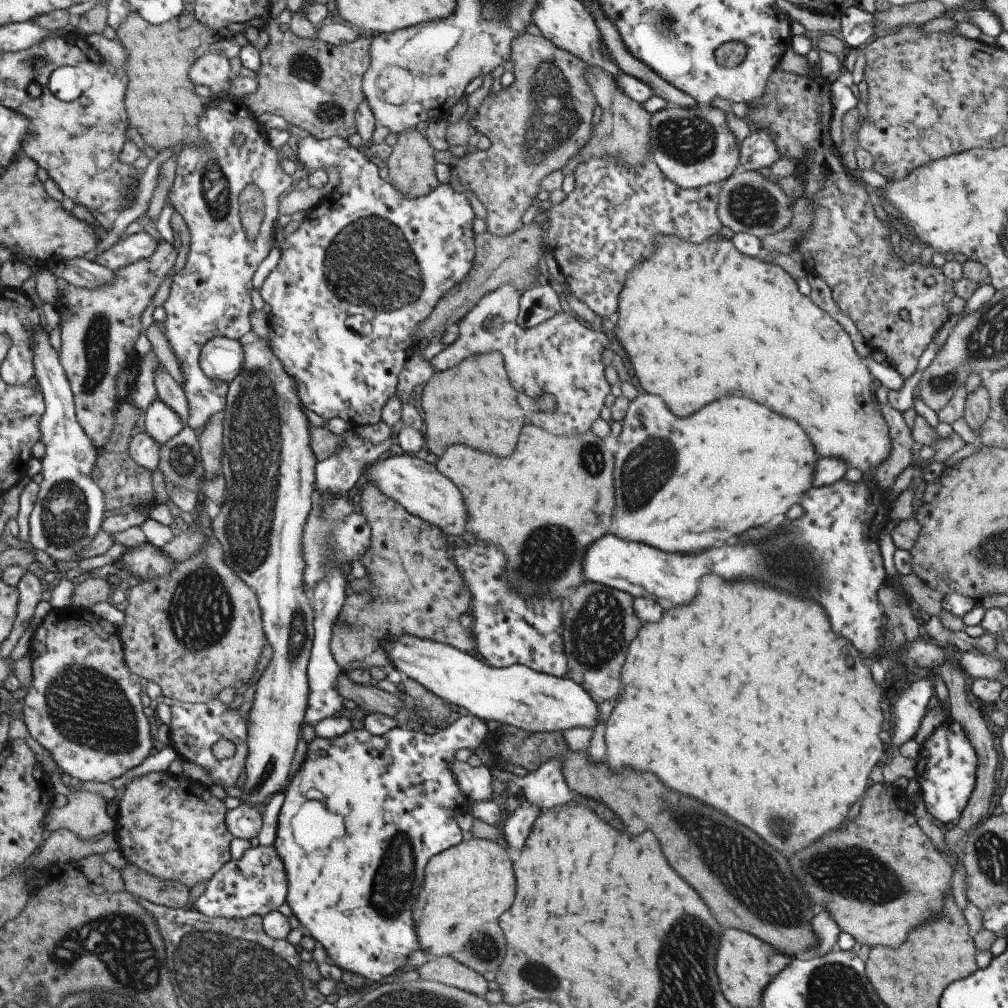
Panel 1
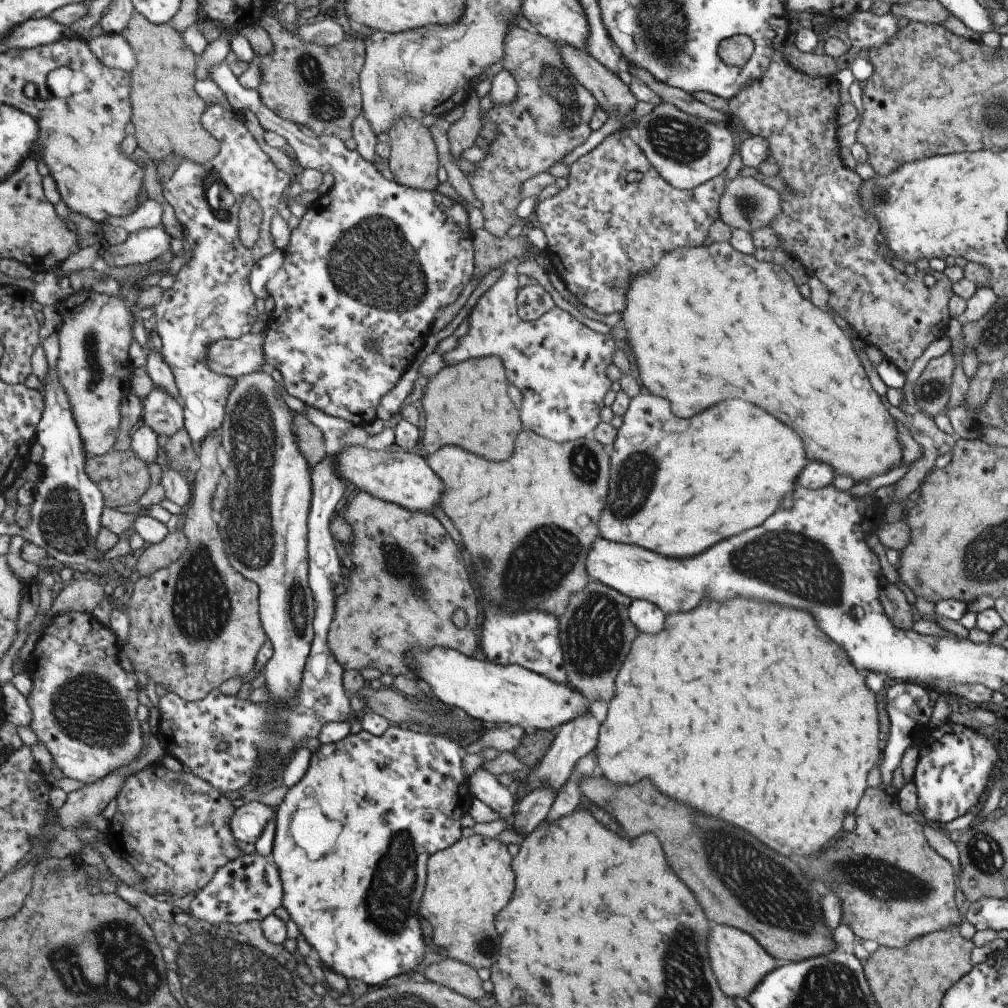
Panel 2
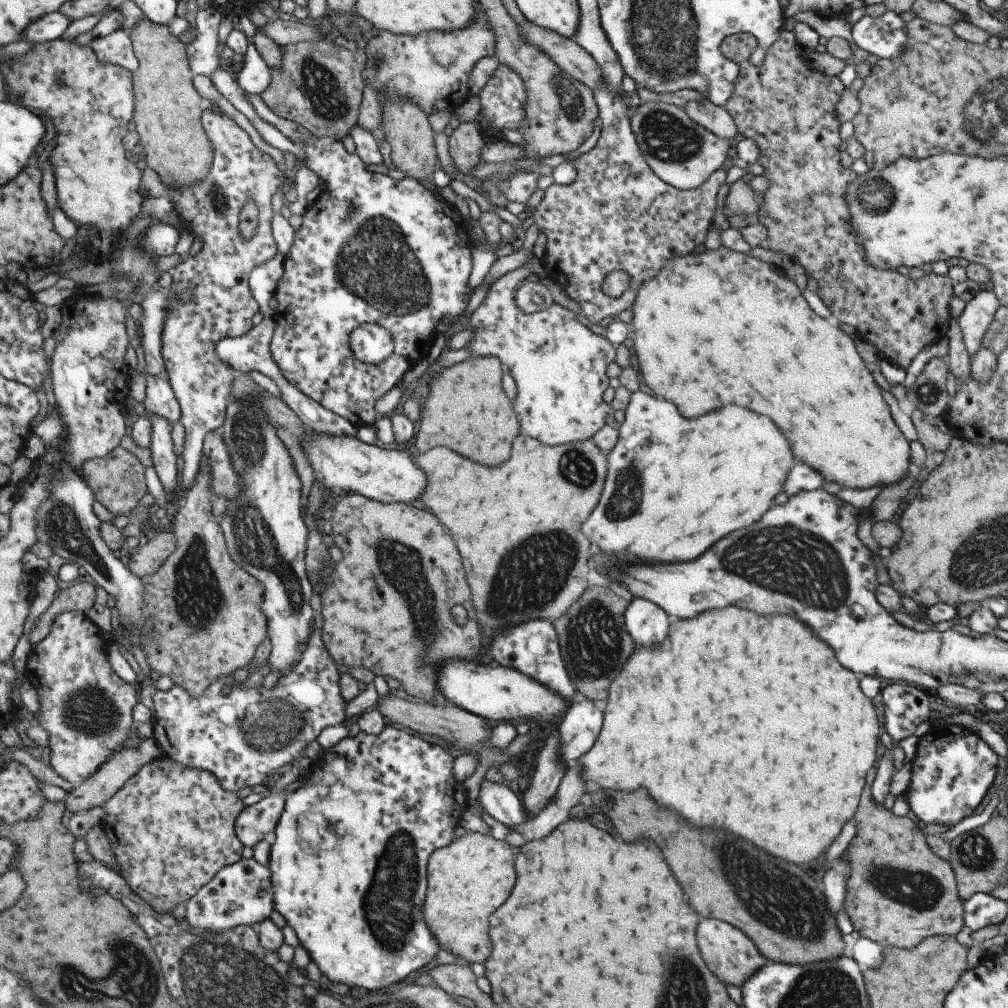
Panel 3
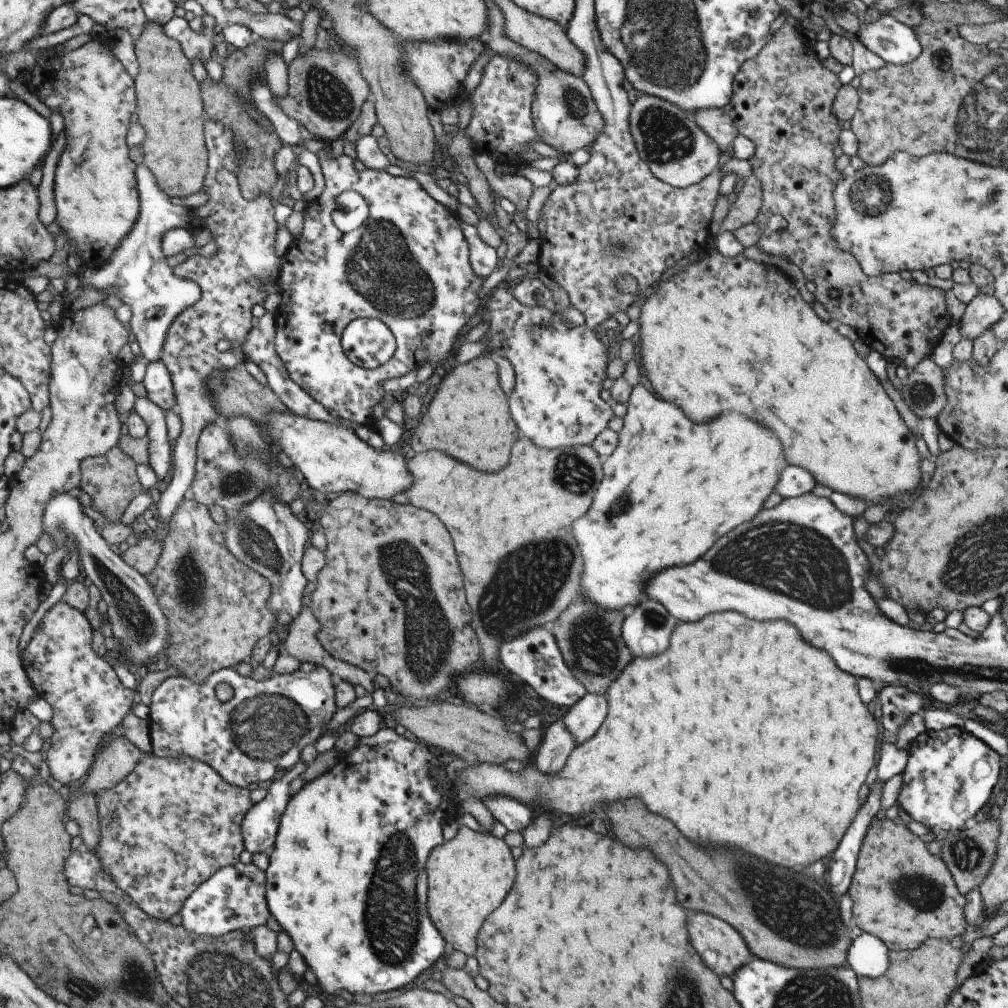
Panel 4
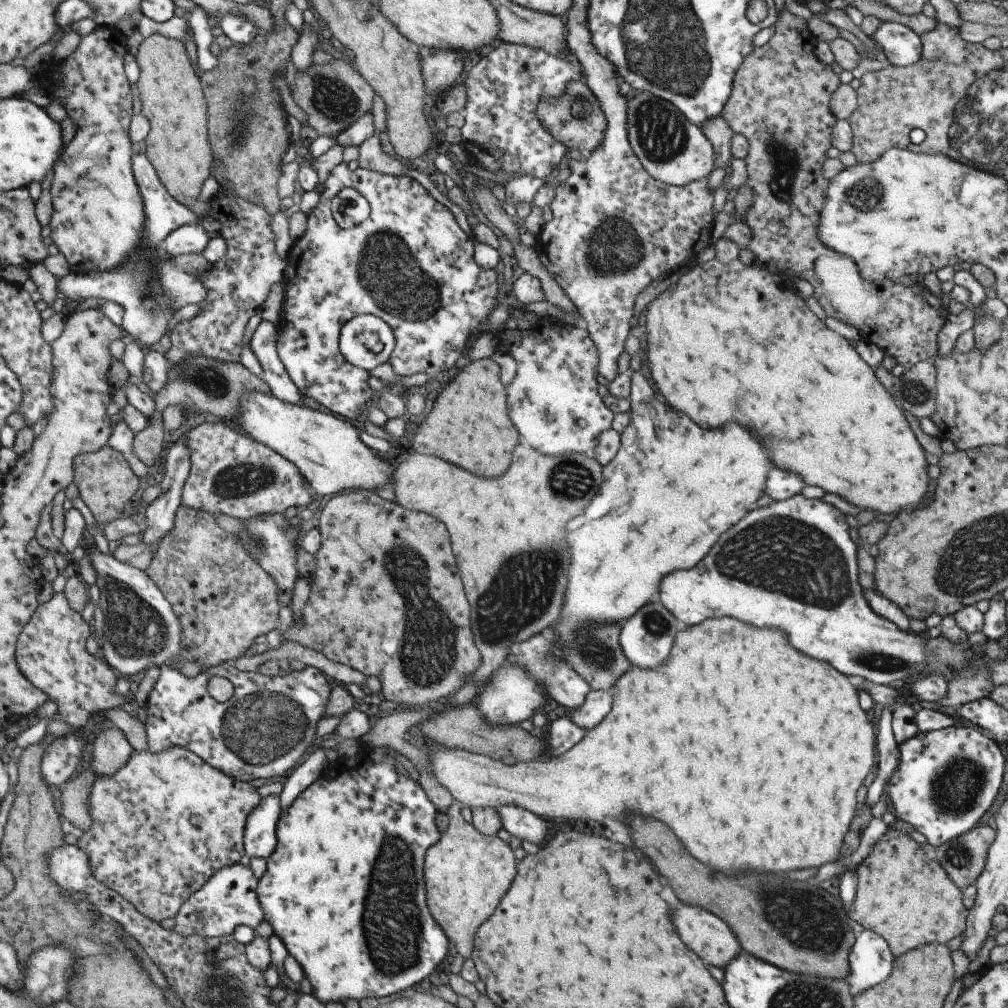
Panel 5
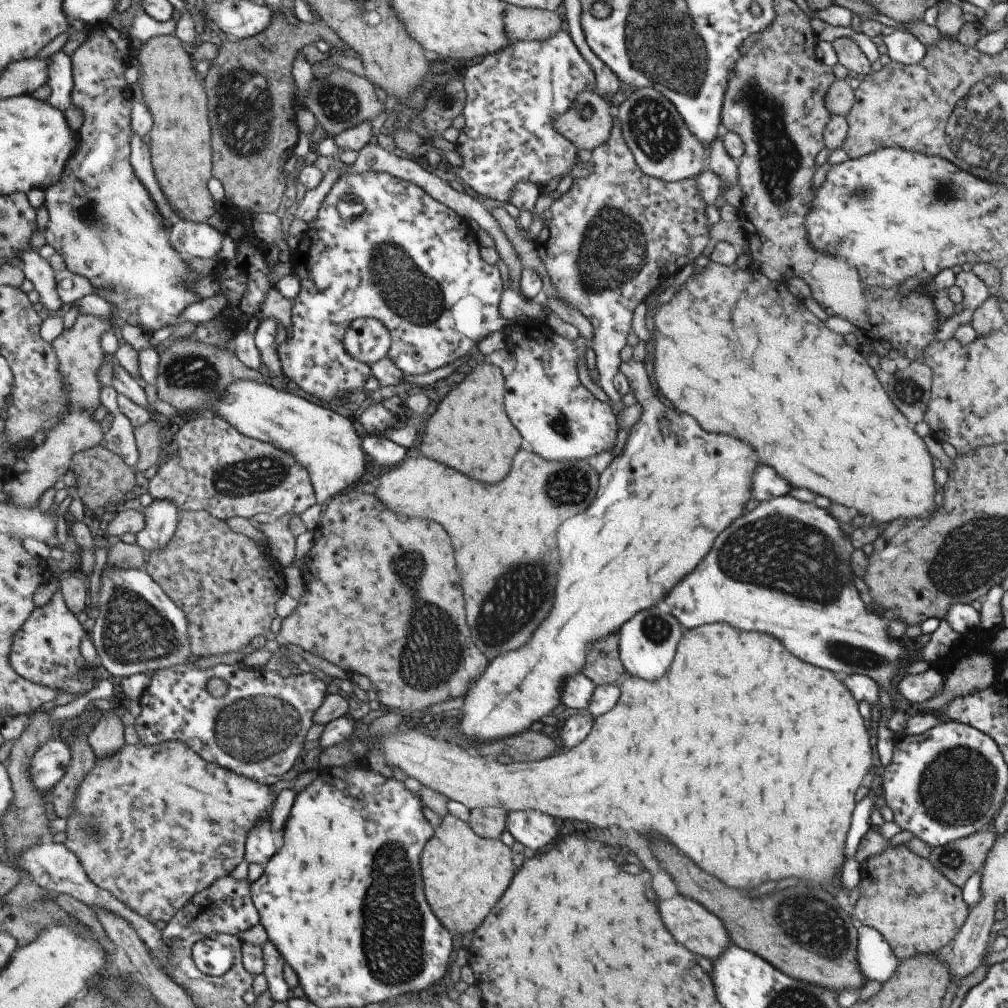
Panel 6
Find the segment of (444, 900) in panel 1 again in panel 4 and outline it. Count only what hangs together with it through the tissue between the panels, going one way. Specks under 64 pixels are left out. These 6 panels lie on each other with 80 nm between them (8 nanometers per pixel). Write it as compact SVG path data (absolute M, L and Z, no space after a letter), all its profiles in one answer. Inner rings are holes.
M458 824L457 834L433 847L426 857L426 908L444 942L465 956L474 956L482 922L507 896L515 866L509 847L491 833L478 833Z

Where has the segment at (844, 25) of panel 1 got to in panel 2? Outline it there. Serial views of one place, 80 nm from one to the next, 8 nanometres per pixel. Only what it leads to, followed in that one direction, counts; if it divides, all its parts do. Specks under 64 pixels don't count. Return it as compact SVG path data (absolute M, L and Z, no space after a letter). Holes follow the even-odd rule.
M857 9L846 16L844 23L849 44L865 50L886 43L902 24L889 12L886 15L876 15L871 11Z

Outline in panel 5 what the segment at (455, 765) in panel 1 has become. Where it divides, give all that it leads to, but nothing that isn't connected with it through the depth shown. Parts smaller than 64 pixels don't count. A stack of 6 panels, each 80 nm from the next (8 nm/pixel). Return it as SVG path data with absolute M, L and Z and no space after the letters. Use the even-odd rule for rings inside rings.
M501 805L496 809L501 826L511 836L519 838L520 841L528 840L541 842L545 836L545 820L537 818L536 814L513 805Z

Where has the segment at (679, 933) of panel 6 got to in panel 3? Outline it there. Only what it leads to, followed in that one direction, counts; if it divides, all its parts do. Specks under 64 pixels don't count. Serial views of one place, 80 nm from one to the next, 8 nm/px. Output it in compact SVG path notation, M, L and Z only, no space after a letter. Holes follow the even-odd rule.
M715 919L699 920L697 923L697 944L706 967L717 977L717 980L725 986L731 984L731 986L741 988L742 984L759 970L759 967L767 963L766 958L761 956L761 953L755 948L751 940L744 935L744 932L723 921Z

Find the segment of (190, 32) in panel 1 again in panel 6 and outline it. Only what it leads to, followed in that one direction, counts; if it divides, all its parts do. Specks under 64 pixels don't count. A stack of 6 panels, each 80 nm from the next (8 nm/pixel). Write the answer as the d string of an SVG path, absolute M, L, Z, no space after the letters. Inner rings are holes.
M174 35L149 38L137 56L141 73L134 92L145 102L153 118L148 148L159 190L178 219L206 223L216 210L207 189L212 164L210 128L206 95L190 61L191 57Z

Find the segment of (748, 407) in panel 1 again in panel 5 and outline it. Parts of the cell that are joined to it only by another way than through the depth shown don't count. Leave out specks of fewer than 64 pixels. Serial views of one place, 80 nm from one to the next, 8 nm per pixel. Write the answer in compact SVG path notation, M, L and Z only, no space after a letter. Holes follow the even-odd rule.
M639 371L629 374L630 420L620 433L617 452L602 466L597 496L591 498L583 514L571 518L565 526L571 566L567 572L563 614L553 632L565 644L571 640L571 632L585 620L619 622L629 618L651 600L651 590L657 594L657 584L665 574L675 568L685 570L695 566L713 542L757 502L764 492L765 476L773 468L767 448L743 426L739 428L739 424L727 422L721 428L703 430L683 416L683 412L659 402Z

